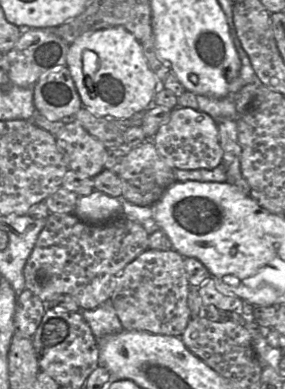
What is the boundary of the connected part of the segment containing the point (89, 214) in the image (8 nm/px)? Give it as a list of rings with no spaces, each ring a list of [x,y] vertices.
[[[94,190],[88,196],[79,196],[74,214],[86,222],[107,223],[120,216],[122,198],[111,197]]]

